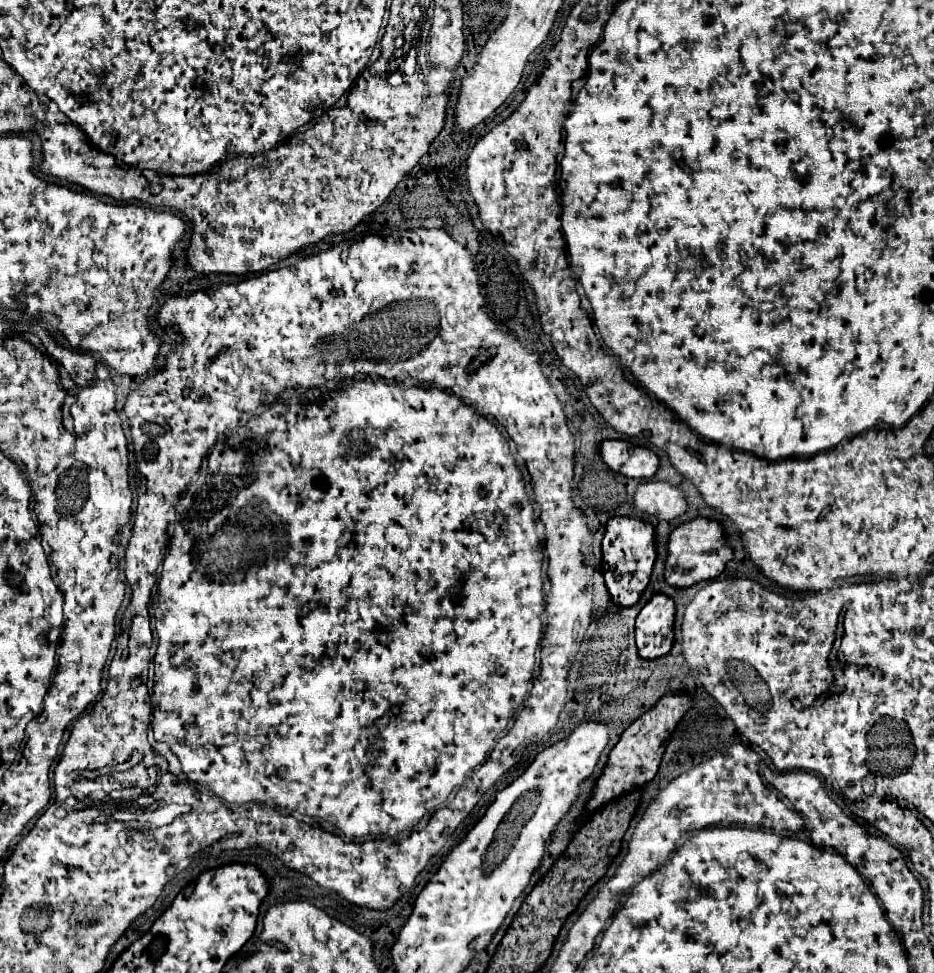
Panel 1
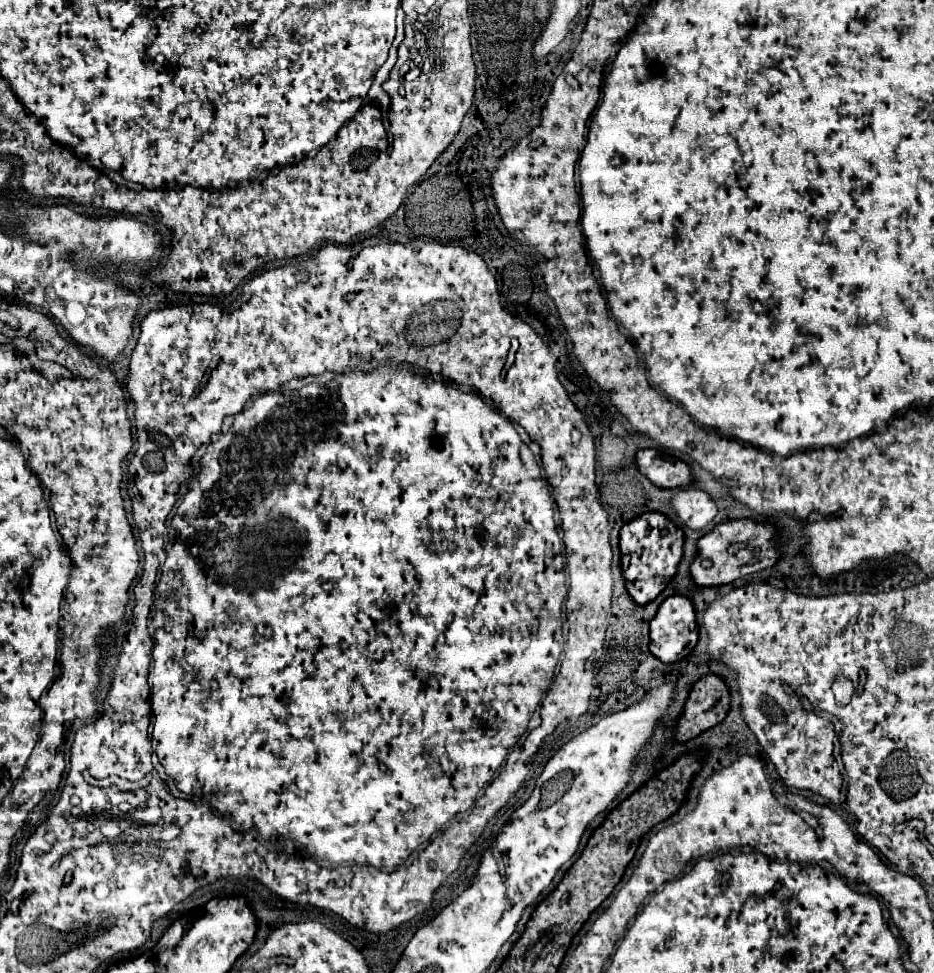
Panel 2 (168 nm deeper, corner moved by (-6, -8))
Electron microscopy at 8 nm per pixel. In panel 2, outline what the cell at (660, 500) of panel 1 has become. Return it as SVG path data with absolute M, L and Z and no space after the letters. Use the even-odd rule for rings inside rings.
M699 488L681 490L671 500L671 504L675 506L679 520L693 530L703 530L717 516L717 504L709 496L709 492Z

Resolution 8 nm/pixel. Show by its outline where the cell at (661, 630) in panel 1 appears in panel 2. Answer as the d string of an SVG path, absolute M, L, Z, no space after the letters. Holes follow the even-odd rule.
M669 596L651 620L649 650L661 662L677 662L693 652L699 640L699 626L693 602L685 596Z

